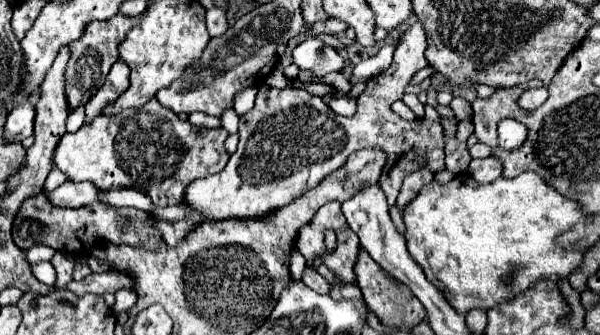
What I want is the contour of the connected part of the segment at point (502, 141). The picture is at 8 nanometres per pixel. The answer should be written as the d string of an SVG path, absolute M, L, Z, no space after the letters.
M503 119L498 123L498 142L501 149L515 149L527 137L527 129L513 119Z

